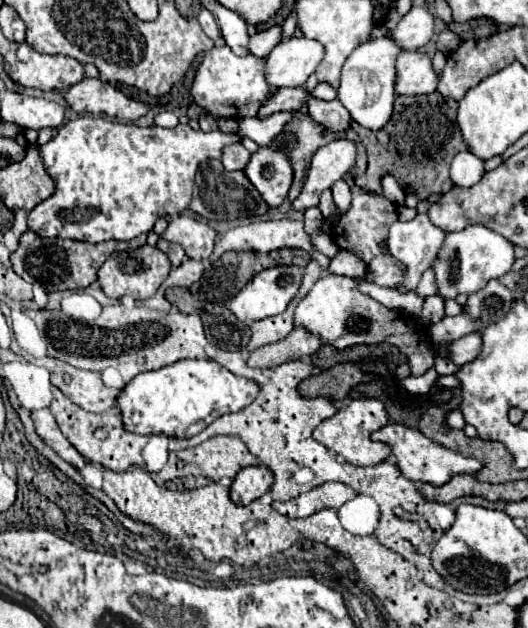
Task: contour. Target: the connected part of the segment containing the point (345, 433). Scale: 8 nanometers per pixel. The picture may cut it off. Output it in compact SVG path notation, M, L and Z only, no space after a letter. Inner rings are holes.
M352 399L350 405L346 405L344 409L338 409L332 417L324 419L312 433L312 437L322 443L326 449L332 449L336 455L344 457L348 463L352 465L378 465L382 461L386 461L386 457L390 455L388 445L384 443L376 443L370 439L370 433L384 427L388 423L388 415L384 409L384 403L380 399Z

